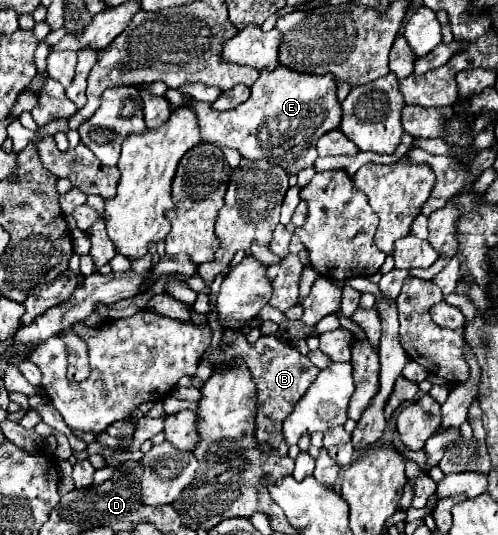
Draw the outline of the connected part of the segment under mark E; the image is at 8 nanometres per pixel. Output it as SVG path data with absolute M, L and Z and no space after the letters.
M280 66L272 72L260 72L250 98L232 110L218 112L212 104L192 100L190 96L184 96L184 102L178 108L182 106L190 106L196 112L202 142L234 148L246 160L268 160L270 164L282 166L288 174L298 174L300 170L314 166L314 160L318 158L316 140L338 128L342 118L332 76L302 74Z

